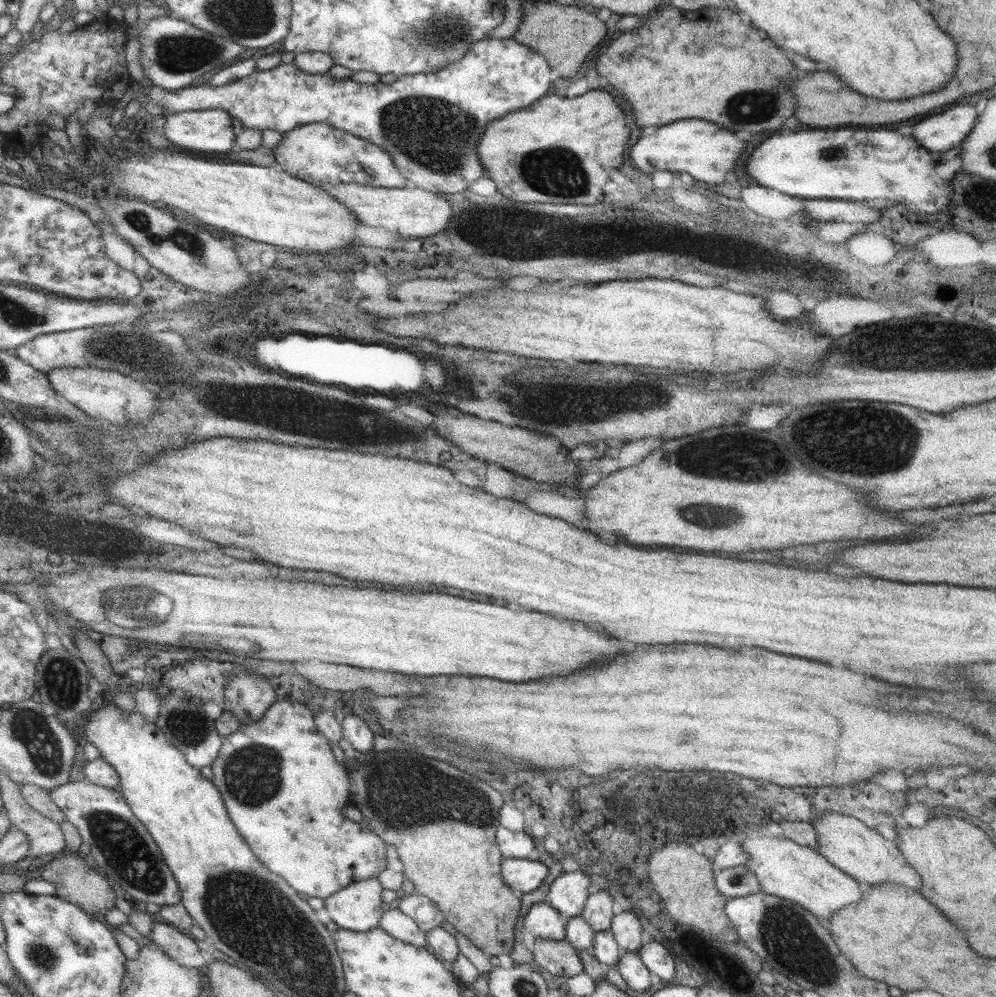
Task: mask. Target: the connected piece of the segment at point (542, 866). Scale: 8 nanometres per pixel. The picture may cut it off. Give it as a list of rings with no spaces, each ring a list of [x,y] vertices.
[[[507,858],[503,864],[506,882],[523,893],[534,892],[546,882],[551,868],[541,860]]]

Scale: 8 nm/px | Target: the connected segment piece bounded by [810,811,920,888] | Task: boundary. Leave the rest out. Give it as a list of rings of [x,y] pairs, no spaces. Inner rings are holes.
[[[826,811],[810,823],[817,834],[817,851],[863,887],[880,883],[906,884],[910,888],[920,886],[918,874],[907,863],[893,837],[881,835],[876,828],[868,827],[861,820],[834,811]]]

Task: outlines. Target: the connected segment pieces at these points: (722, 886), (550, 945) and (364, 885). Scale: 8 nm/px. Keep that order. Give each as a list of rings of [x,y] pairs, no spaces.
[[[744,864],[715,871],[716,888],[728,898],[743,897],[762,891],[759,880]]]
[[[535,940],[537,962],[552,975],[574,977],[585,973],[581,952],[569,940]]]
[[[380,877],[366,879],[365,881],[355,882],[340,890],[326,900],[326,908],[341,929],[356,930],[358,932],[368,932],[381,927],[383,916],[385,915],[384,900],[382,892],[385,886]]]

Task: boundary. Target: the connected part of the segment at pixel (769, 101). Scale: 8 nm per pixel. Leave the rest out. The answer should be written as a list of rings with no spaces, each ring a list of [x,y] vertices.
[[[680,7],[662,10],[660,16],[643,21],[643,25],[614,40],[596,62],[600,76],[616,88],[632,106],[636,124],[664,126],[674,120],[698,118],[726,126],[728,130],[762,132],[774,130],[794,114],[794,96],[780,84],[782,78],[796,78],[794,64],[780,52],[780,48],[752,24],[744,24],[737,11],[725,8],[699,8],[685,11]]]

